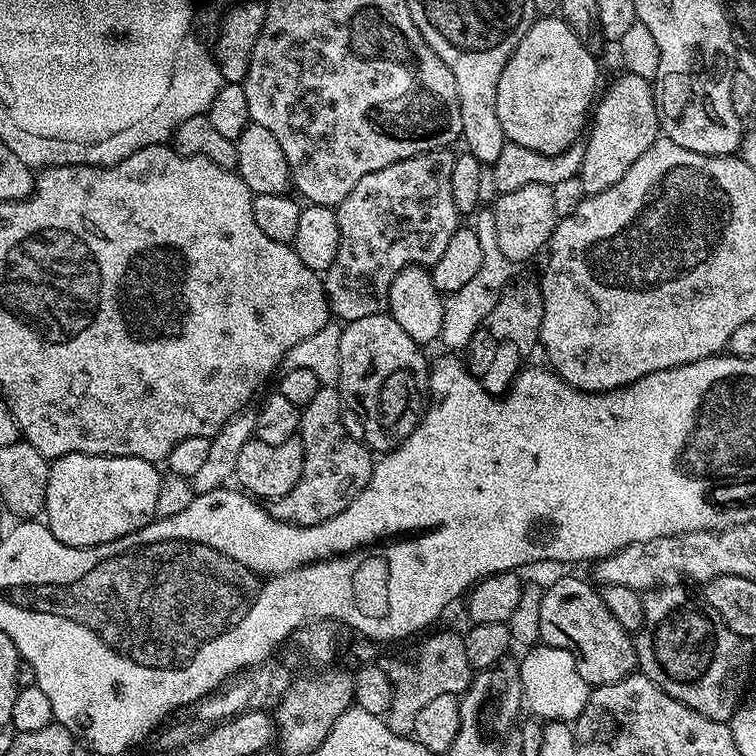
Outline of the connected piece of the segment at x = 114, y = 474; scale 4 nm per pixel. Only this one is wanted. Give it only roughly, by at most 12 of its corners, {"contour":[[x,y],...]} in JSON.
{"contour":[[129,456],[51,461],[44,512],[71,548],[157,519],[161,469]]}

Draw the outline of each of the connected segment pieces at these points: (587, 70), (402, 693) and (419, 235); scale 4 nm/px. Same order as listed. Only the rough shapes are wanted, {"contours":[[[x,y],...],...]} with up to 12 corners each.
{"contours":[[[533,20],[502,78],[505,141],[577,143],[598,96],[593,52]],[[429,631],[387,665],[386,719],[412,736],[418,710],[460,696],[474,669],[459,631]],[[455,151],[374,170],[336,205],[337,321],[388,306],[462,224]]]}

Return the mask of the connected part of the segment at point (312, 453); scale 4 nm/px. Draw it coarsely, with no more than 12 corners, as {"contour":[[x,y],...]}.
{"contour":[[335,387],[300,413],[302,478],[275,520],[314,526],[370,482],[373,453],[348,433]]}

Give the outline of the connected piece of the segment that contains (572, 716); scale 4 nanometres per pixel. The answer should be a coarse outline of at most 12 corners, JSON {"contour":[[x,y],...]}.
{"contour":[[569,648],[519,661],[522,700],[544,722],[575,722],[590,686]]}

